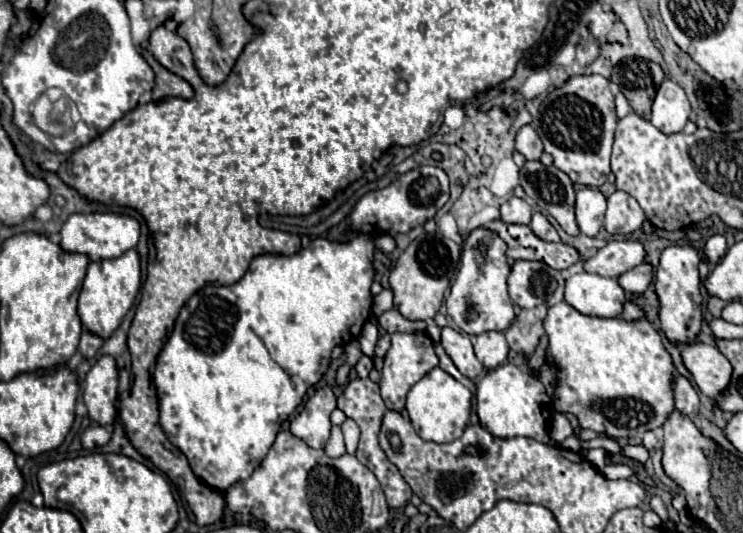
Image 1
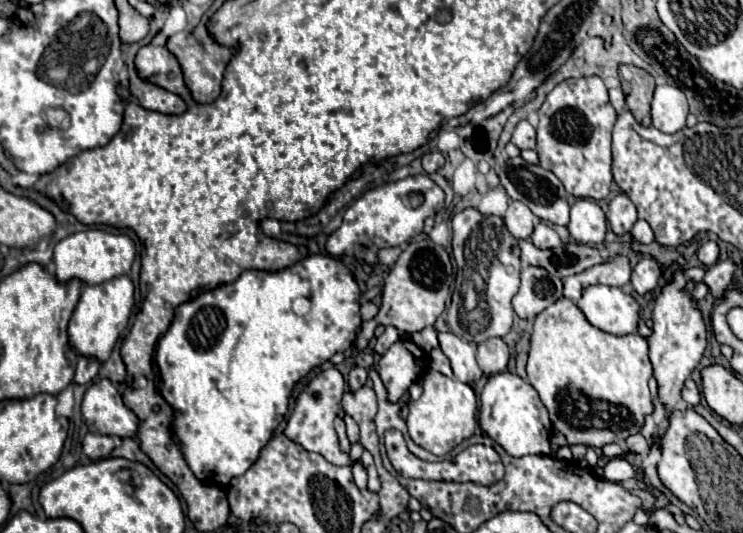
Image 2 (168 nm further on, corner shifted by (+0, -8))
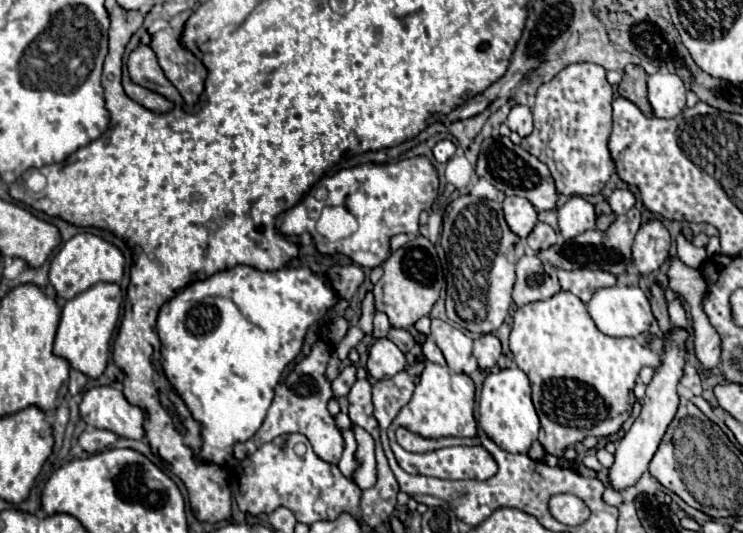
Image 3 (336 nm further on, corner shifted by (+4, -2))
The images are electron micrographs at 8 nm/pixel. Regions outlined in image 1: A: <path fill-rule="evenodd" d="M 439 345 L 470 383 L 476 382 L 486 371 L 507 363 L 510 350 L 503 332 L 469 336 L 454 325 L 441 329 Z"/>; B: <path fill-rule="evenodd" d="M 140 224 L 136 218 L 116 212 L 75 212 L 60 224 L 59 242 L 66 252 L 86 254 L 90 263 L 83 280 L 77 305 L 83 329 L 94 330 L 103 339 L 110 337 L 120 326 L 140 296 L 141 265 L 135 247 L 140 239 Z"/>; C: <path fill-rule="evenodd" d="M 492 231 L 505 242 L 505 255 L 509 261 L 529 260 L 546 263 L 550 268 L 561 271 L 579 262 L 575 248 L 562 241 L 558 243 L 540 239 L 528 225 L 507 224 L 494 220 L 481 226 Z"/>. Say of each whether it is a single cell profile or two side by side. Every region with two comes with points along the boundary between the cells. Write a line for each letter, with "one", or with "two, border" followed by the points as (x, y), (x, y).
A: two, border (471, 336), (470, 340), (474, 355), (486, 370)
B: two, border (134, 248), (126, 249), (115, 257), (90, 261)
C: one

